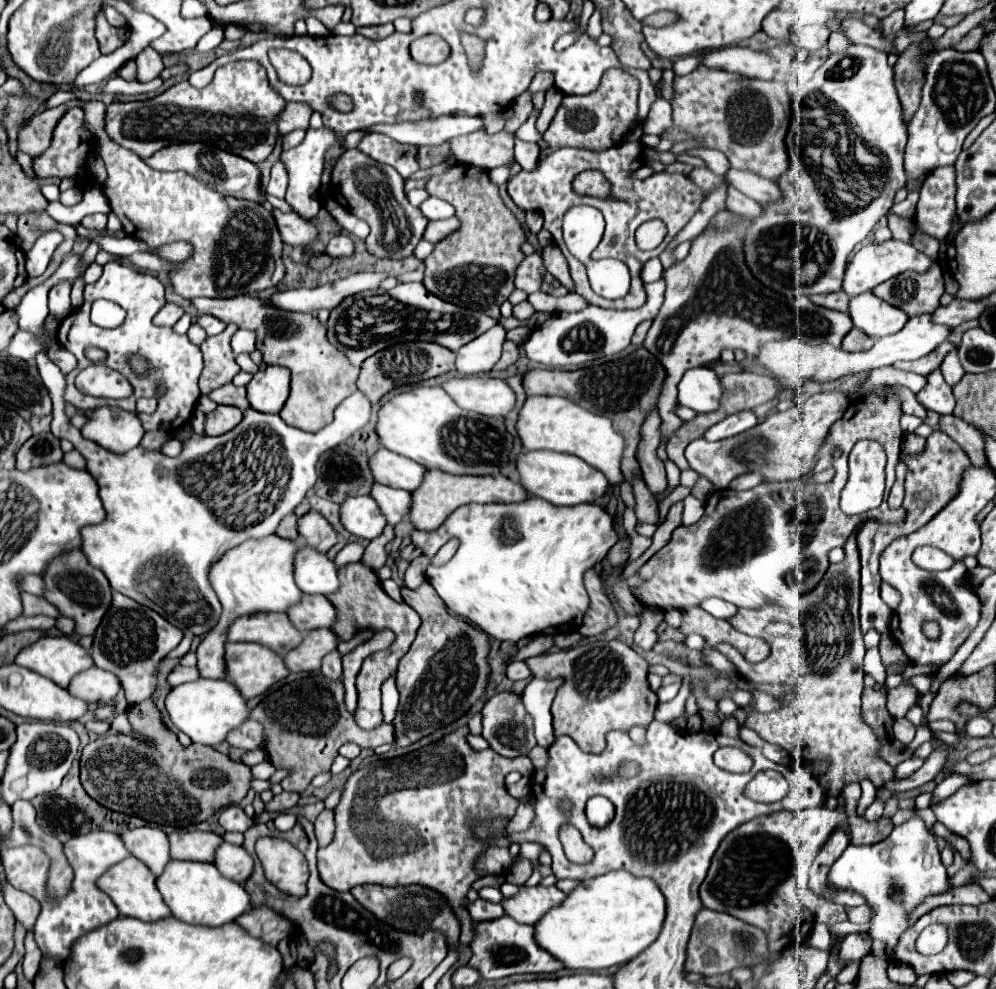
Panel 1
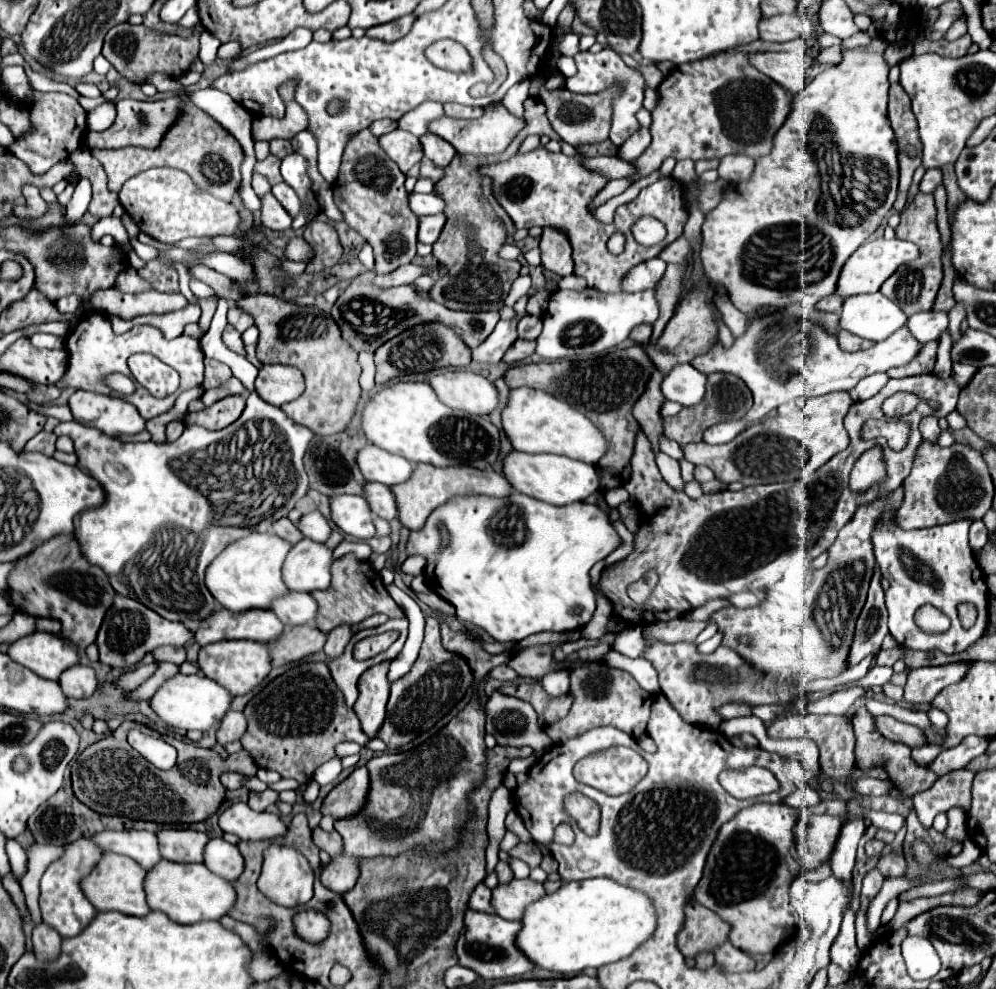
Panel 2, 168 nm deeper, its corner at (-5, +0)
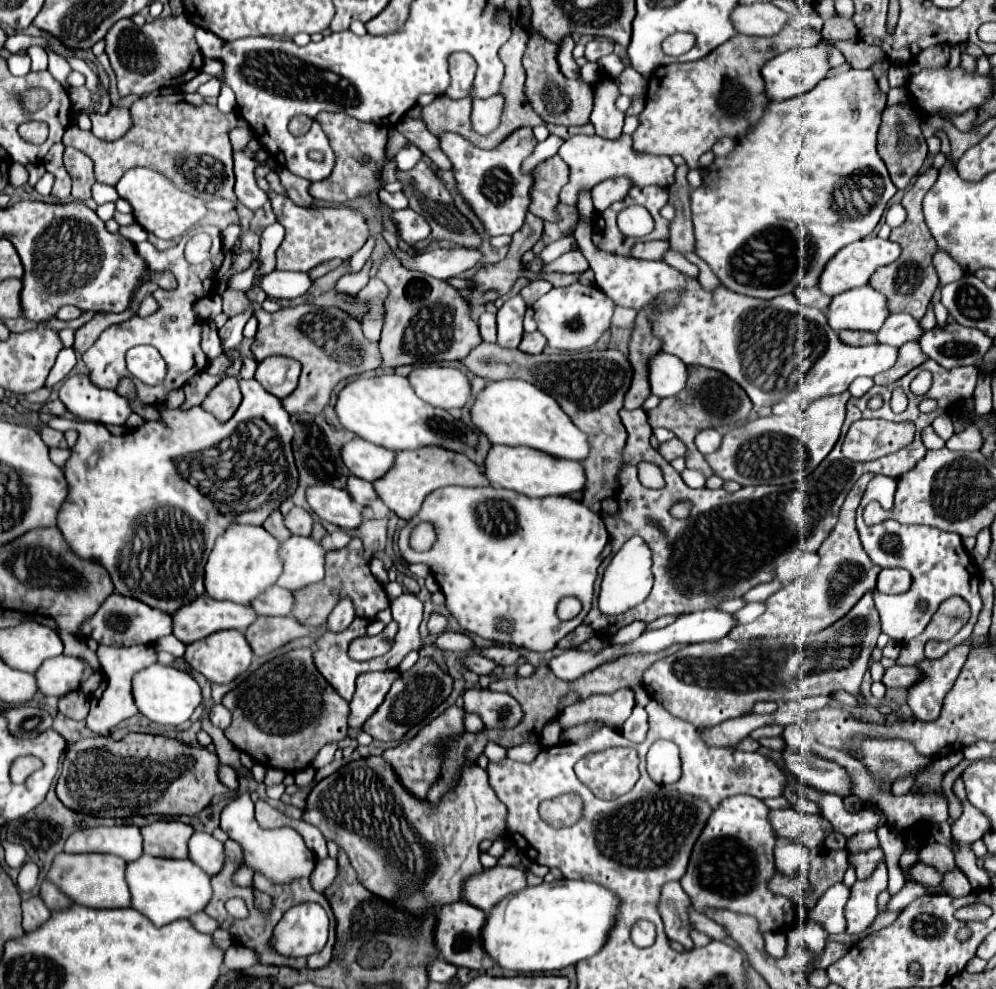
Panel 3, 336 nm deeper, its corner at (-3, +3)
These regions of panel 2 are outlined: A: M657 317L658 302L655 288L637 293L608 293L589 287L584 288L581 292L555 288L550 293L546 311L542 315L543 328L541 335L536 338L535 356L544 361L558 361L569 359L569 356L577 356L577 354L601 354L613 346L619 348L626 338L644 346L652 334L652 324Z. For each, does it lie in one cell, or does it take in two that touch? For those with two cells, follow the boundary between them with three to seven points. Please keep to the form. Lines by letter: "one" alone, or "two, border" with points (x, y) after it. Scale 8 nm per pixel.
A: two, border (651, 325), (645, 322), (639, 323), (628, 334), (628, 337)

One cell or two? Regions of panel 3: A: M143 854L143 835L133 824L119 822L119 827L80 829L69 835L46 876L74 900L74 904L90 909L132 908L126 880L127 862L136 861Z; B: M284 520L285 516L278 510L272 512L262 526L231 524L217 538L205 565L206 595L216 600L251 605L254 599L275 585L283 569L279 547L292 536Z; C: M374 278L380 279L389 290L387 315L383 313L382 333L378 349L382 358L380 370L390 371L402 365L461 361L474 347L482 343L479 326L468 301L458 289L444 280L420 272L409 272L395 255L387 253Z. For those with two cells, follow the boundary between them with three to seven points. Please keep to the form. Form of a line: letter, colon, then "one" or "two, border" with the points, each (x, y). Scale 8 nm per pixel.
A: two, border (62, 852), (110, 853), (128, 861)
B: two, border (261, 526), (271, 534), (280, 542)
C: one

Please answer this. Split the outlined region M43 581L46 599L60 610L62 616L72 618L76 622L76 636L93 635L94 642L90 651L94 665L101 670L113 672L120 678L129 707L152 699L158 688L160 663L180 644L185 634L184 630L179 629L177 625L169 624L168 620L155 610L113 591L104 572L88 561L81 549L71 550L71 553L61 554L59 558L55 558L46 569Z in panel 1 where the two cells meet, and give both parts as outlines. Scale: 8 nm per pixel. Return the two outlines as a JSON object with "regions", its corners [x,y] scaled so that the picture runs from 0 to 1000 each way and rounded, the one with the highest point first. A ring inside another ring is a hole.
{"regions":[[[[74,555],[51,568],[43,587],[46,606],[60,617],[62,623],[76,629],[76,643],[95,641],[113,605],[113,595],[104,578],[88,567],[81,555]]],[[[113,598],[111,613],[93,641],[94,649],[90,658],[96,674],[113,679],[120,686],[132,715],[141,713],[141,710],[153,707],[153,703],[156,703],[161,670],[181,651],[185,641],[185,637],[170,631],[156,617]]]]}

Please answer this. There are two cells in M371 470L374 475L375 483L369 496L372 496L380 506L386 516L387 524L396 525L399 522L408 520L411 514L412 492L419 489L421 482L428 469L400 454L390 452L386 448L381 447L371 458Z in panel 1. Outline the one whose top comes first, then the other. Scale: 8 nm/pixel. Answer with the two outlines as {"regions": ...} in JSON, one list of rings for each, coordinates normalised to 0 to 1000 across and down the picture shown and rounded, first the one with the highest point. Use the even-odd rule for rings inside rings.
{"regions":[[[[385,452],[373,461],[371,471],[377,488],[413,498],[421,494],[430,477],[420,467]]],[[[376,488],[370,502],[381,510],[382,516],[388,522],[389,530],[398,531],[410,526],[414,512],[413,497]]]]}

